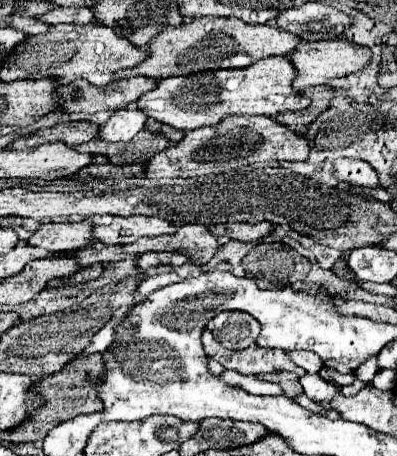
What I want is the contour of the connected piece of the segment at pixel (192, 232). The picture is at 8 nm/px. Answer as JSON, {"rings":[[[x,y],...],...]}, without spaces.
{"rings":[[[182,225],[174,235],[162,237],[142,237],[128,247],[118,247],[122,253],[142,255],[150,251],[176,251],[184,253],[190,263],[204,265],[222,245],[204,225]]]}

